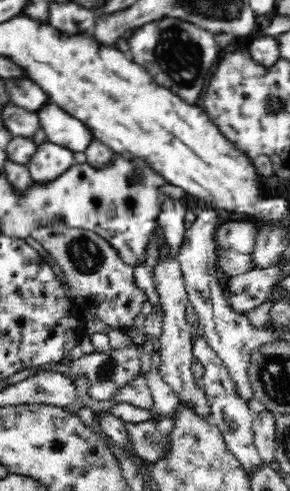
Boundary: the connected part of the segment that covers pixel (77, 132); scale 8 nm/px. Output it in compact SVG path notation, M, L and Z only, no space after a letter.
M52 102L40 106L35 113L48 141L66 147L72 153L85 153L93 137L84 123Z

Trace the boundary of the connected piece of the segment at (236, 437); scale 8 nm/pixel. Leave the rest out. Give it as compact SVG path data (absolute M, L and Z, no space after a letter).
M198 337L192 343L192 354L204 367L205 373L197 383L205 388L207 399L212 409L212 422L220 429L227 447L236 455L245 471L252 474L252 468L265 464L258 456L258 449L254 445L253 422L254 414L248 408L248 403L236 393L236 385L230 378L227 368L220 357L212 350L205 337Z

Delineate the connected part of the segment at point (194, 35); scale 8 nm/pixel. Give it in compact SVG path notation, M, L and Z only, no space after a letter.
M170 17L137 27L127 41L133 55L132 61L142 65L159 85L170 89L188 104L198 102L206 86L208 70L223 52L213 32Z

